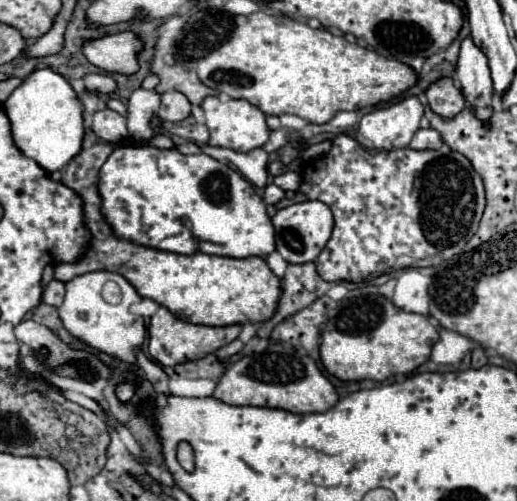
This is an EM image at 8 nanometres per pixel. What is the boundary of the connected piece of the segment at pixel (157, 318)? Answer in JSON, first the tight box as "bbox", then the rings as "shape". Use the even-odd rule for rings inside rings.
{"bbox":[148,307,242,367],"shape":[[[160,307],[158,313],[150,321],[148,349],[150,349],[150,355],[156,363],[168,367],[168,365],[178,365],[178,363],[200,359],[208,353],[214,353],[216,349],[234,341],[240,335],[240,331],[242,331],[242,325],[226,325],[226,327],[194,325],[194,323],[188,323],[188,321],[182,321],[182,319],[174,317],[166,307]]]}

